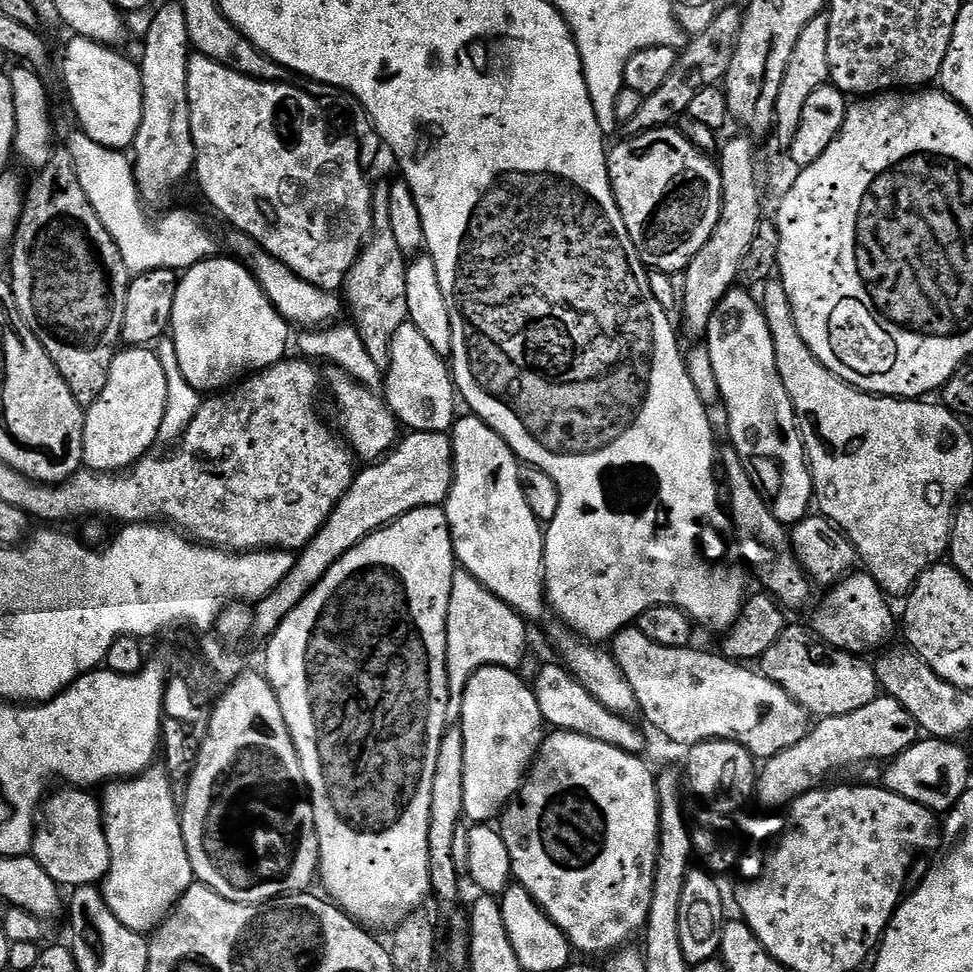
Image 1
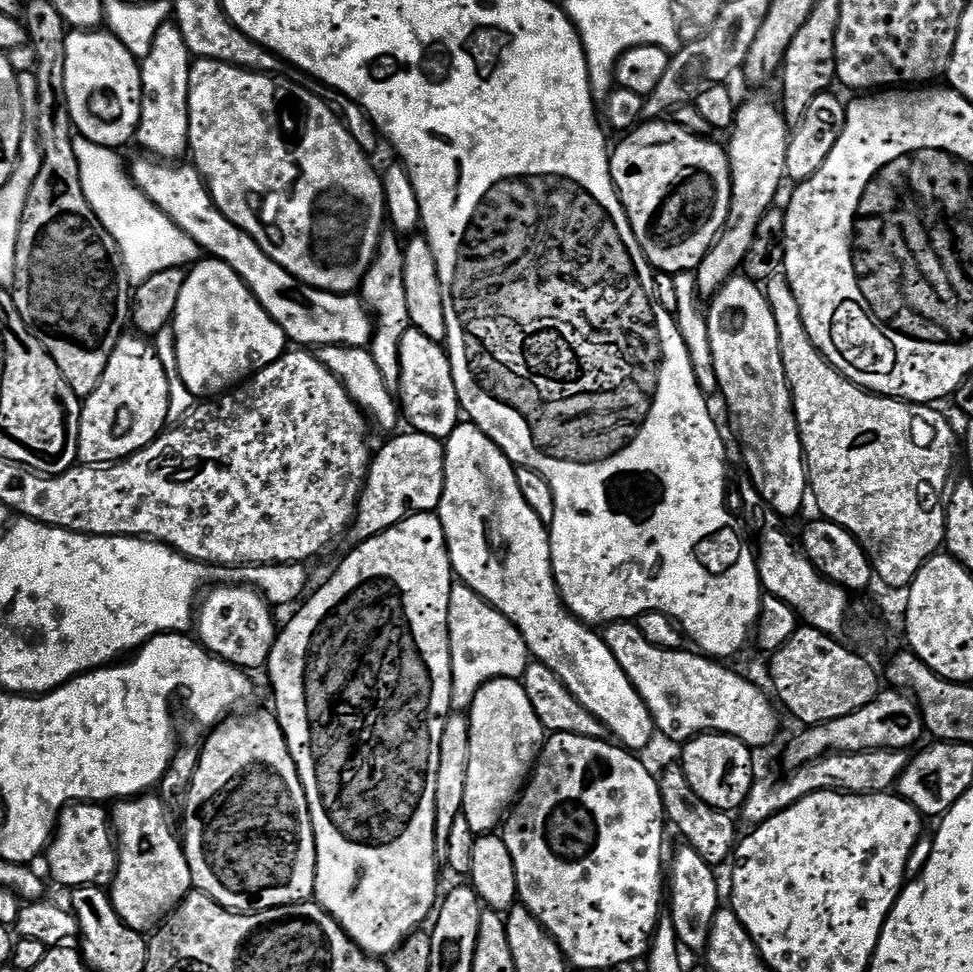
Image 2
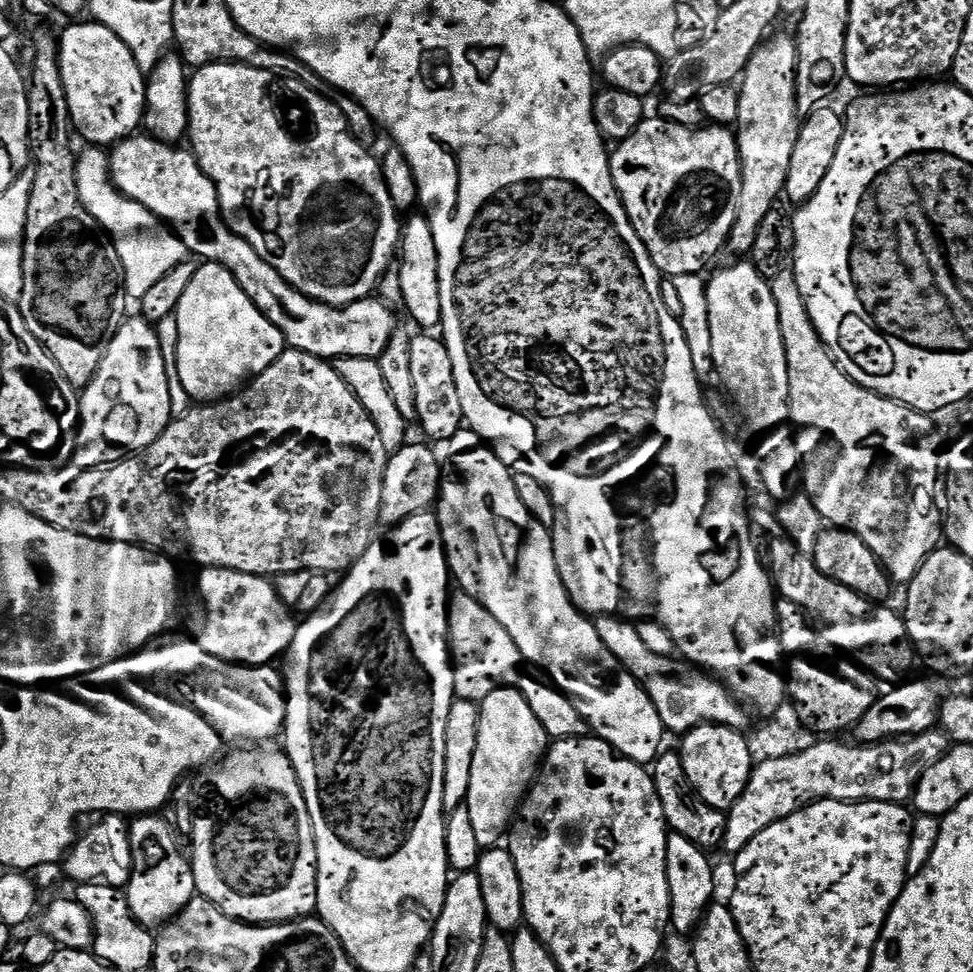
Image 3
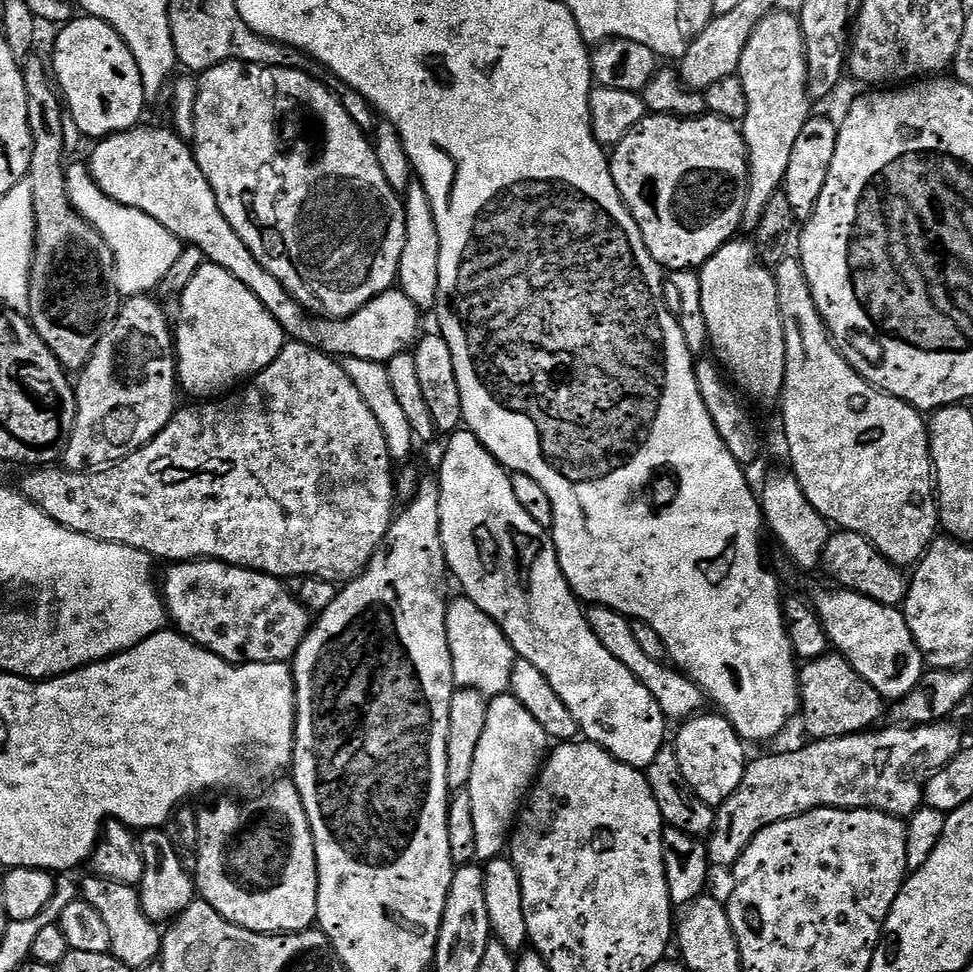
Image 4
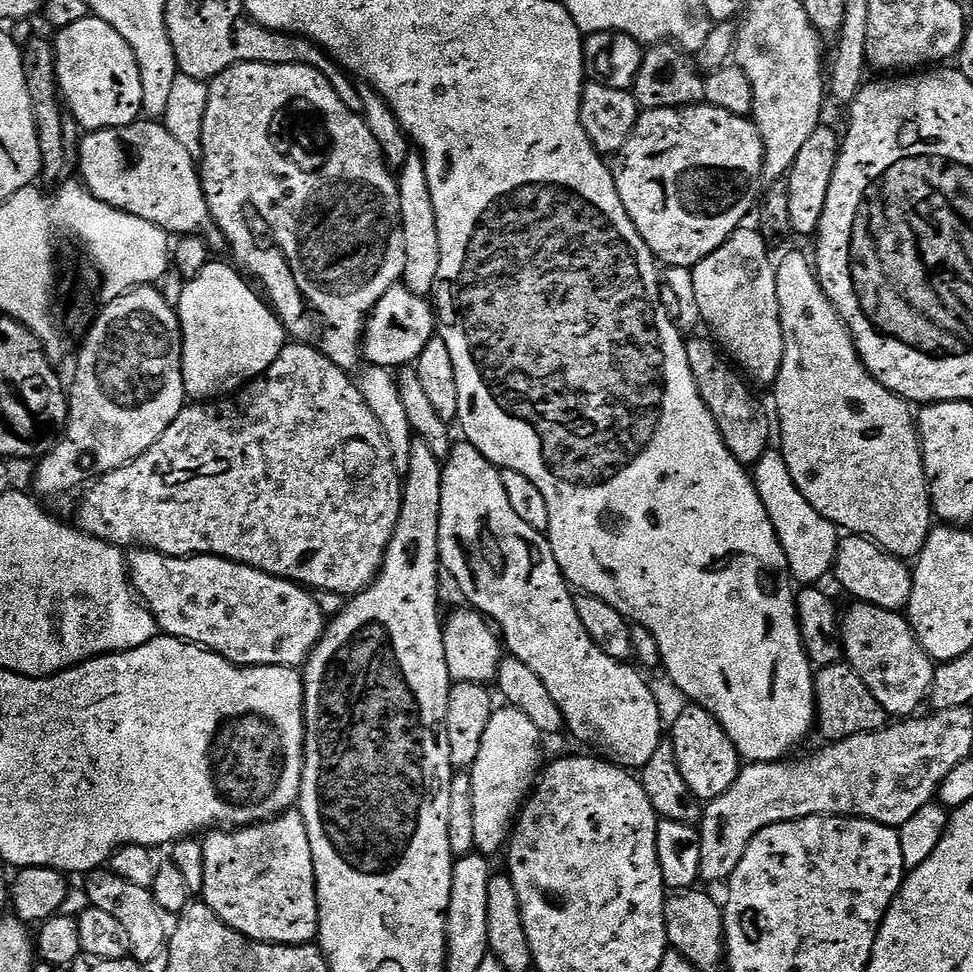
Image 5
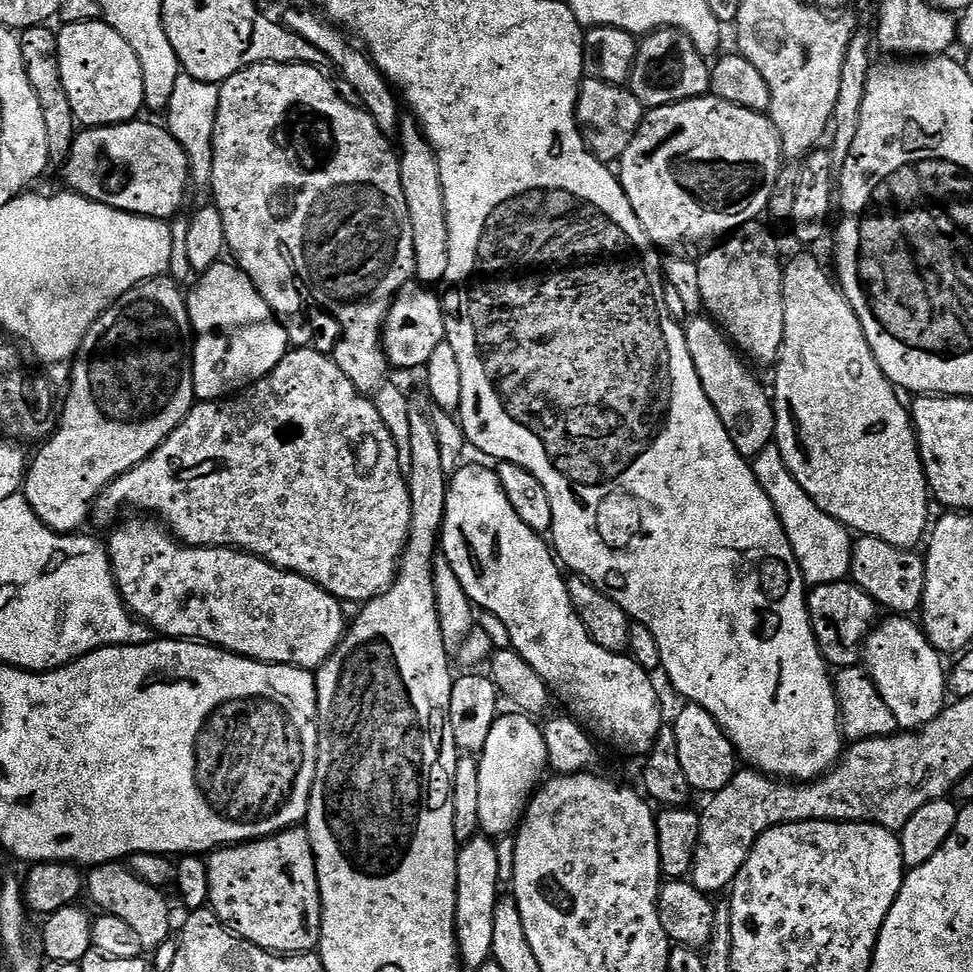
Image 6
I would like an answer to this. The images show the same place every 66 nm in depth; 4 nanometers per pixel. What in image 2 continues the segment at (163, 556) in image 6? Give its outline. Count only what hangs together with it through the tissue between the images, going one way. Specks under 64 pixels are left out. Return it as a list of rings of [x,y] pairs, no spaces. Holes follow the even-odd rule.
[[[239,582],[231,583],[214,589],[208,597],[205,595],[199,601],[198,615],[194,620],[195,635],[198,637],[199,643],[203,644],[209,653],[217,656],[218,659],[224,660],[241,670],[263,669],[267,665],[268,655],[278,635],[278,624],[276,628],[276,620],[272,617],[273,605],[269,604],[257,589],[249,588],[248,585]]]

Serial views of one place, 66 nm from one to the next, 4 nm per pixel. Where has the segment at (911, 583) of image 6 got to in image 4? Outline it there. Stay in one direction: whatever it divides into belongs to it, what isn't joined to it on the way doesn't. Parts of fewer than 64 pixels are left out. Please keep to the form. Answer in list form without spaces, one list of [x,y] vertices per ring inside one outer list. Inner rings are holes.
[[[836,530],[829,535],[822,568],[840,583],[837,585],[841,589],[869,596],[874,602],[882,602],[891,608],[903,605],[908,595],[909,577],[903,576],[897,565],[891,564],[866,537],[859,536],[857,532]]]

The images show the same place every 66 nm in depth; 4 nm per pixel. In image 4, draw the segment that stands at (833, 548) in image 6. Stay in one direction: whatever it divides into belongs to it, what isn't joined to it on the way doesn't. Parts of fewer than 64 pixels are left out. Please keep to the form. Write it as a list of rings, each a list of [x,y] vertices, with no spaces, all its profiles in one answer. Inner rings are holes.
[[[784,470],[777,476],[772,476],[764,484],[764,493],[758,496],[764,523],[767,531],[776,535],[778,543],[784,547],[784,552],[800,568],[821,567],[824,559],[824,547],[830,535],[830,525],[806,498],[802,486],[796,481],[791,471]]]

